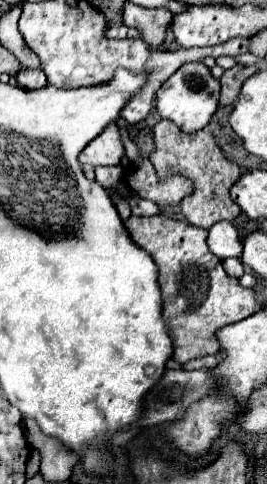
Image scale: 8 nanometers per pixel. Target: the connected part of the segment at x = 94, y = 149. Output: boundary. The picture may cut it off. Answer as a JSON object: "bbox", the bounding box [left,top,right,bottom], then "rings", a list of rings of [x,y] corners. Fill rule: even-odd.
{"bbox":[80,124,124,166],"rings":[[[118,124],[106,126],[106,132],[96,136],[82,152],[80,152],[80,162],[82,164],[92,164],[92,166],[116,166],[120,164],[124,156],[124,144],[120,138],[120,128]]]}

